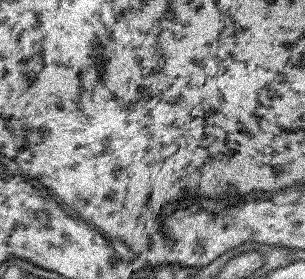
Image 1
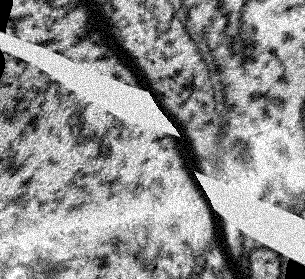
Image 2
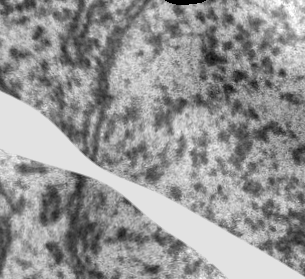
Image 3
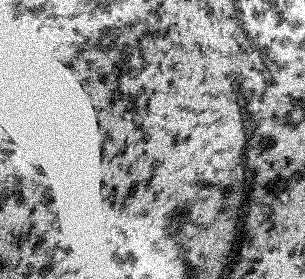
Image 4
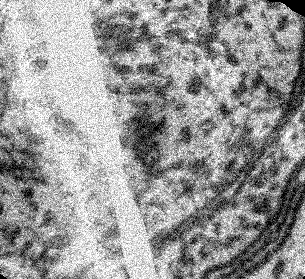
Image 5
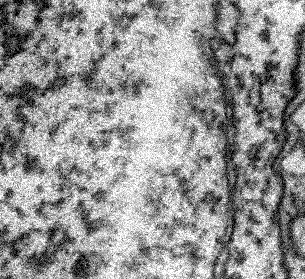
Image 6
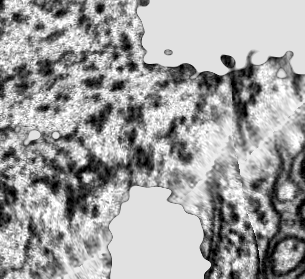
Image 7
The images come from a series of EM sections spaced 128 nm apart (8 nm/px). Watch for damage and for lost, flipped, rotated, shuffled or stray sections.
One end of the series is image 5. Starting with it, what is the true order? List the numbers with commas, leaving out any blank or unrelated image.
5, 1, 7, 6, 2, 3, 4

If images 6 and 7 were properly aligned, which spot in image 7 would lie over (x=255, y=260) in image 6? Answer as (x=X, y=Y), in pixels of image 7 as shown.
(x=243, y=233)

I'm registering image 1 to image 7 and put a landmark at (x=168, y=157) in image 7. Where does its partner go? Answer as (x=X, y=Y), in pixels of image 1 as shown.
(x=198, y=132)

